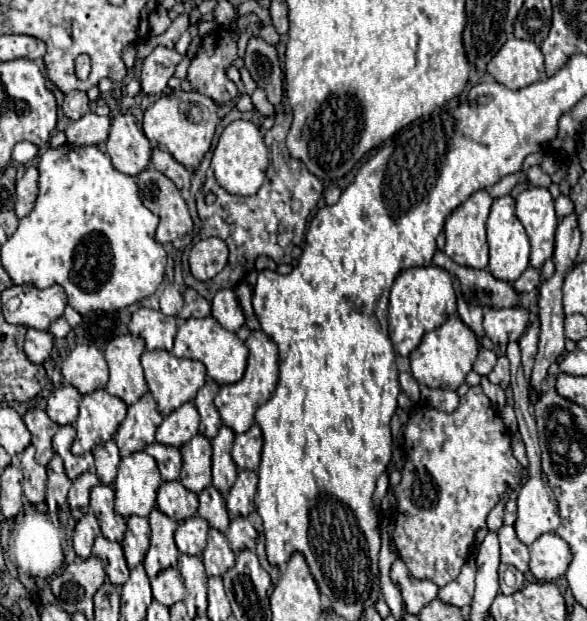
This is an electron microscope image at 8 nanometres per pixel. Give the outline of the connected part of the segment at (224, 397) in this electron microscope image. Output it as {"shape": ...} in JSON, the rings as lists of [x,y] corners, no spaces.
{"shape":[[[252,331],[250,337],[246,339],[246,347],[250,349],[250,355],[248,355],[248,367],[246,367],[244,377],[238,383],[222,385],[220,393],[214,399],[214,405],[216,405],[224,425],[232,427],[234,433],[244,433],[244,431],[248,431],[248,427],[252,427],[256,407],[270,399],[270,395],[276,387],[276,381],[278,381],[278,347],[276,347],[276,343],[264,331]]]}

